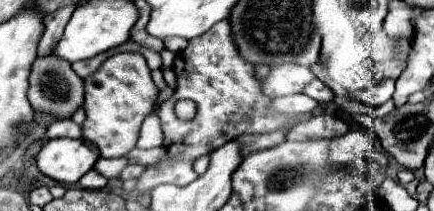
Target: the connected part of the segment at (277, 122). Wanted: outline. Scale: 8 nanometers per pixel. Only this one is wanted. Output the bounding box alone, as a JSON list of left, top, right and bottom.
[137,20,311,192]

